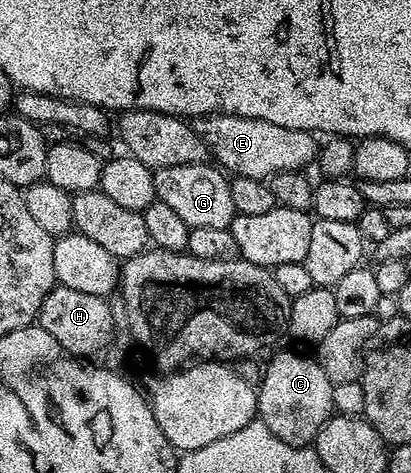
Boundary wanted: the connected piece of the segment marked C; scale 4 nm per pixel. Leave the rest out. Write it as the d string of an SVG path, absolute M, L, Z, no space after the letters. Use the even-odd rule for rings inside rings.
M278 352L270 360L266 373L262 376L262 385L257 385L258 415L280 442L288 442L288 446L304 448L313 445L330 417L335 415L332 402L334 385L324 374L313 355L305 356L302 352Z

